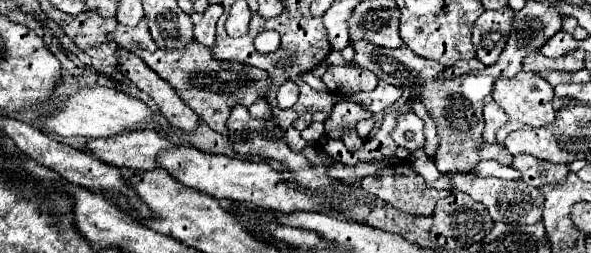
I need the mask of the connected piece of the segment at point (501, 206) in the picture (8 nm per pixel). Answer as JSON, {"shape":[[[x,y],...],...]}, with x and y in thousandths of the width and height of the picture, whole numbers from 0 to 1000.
{"shape":[[[770,692],[770,747],[790,763],[797,787],[821,810],[834,874],[851,874],[861,889],[905,889],[915,874],[919,834],[919,771],[912,747],[888,731],[885,715],[851,715],[838,700],[800,700],[800,692]]]}

